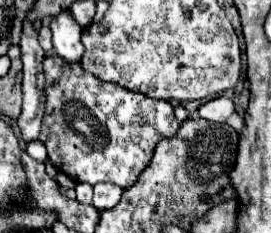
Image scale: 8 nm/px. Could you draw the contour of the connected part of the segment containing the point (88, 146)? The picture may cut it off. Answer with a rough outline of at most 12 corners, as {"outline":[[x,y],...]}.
{"outline":[[45,56],[39,140],[77,182],[133,186],[173,106]]}

